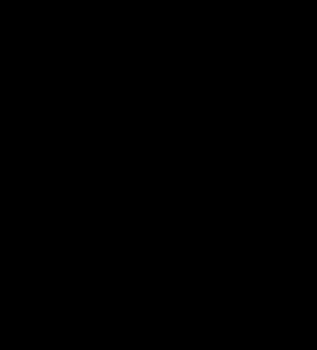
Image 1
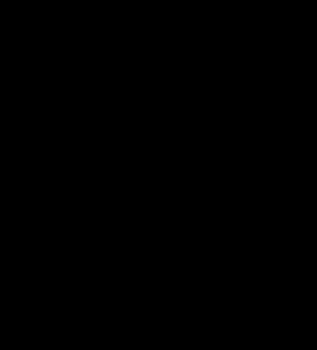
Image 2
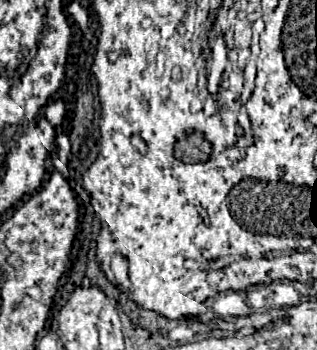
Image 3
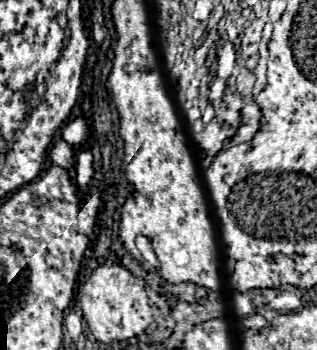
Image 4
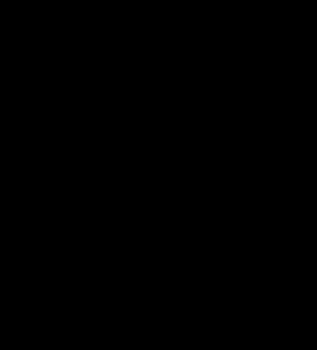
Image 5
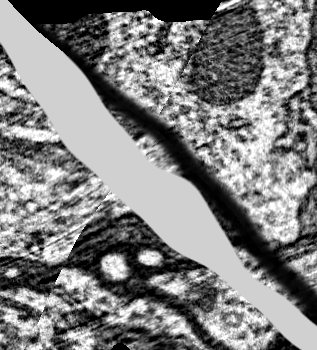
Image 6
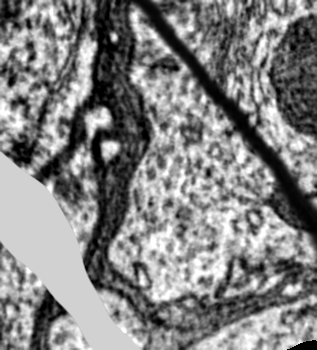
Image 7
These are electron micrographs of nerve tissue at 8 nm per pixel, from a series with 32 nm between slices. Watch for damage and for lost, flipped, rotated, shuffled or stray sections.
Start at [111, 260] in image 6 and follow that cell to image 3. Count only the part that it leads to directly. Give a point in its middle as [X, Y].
[56, 112]

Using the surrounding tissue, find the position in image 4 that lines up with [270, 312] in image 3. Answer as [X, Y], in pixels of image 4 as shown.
[271, 315]

